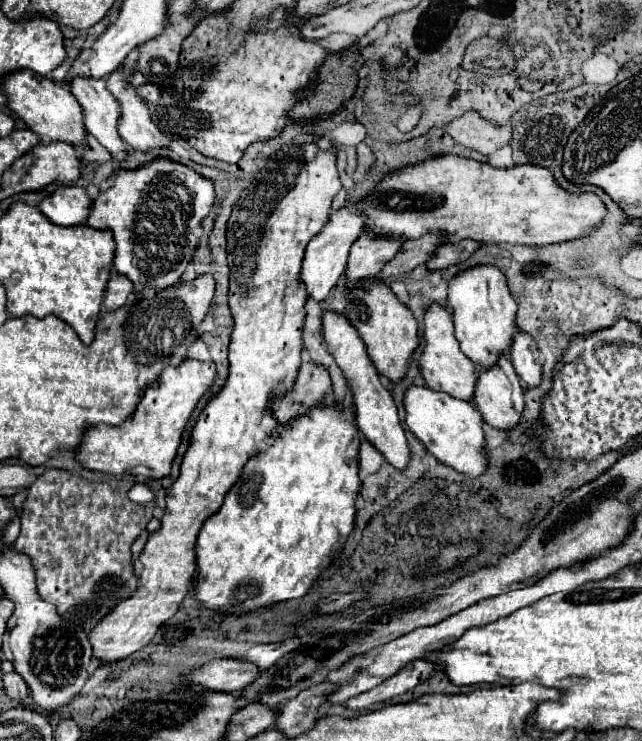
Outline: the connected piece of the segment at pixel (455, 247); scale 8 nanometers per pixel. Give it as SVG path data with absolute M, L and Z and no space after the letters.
M464 239L460 243L444 243L440 251L436 251L432 255L432 259L426 263L428 269L442 269L454 263L460 263L464 259L468 259L482 243L474 241L474 239Z

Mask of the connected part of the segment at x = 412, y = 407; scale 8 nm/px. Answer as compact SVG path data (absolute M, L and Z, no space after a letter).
M412 385L404 395L404 409L406 409L408 429L424 443L424 447L434 457L438 457L438 461L454 467L456 471L468 477L476 477L484 473L486 441L482 431L482 415L474 409L474 405L462 399L456 399L448 393L434 391L430 387Z

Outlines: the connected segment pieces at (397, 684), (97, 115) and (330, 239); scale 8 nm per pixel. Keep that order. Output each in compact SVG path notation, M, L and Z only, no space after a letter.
M416 659L416 661L408 663L404 669L400 669L396 675L388 677L378 687L348 699L346 707L350 707L350 709L366 709L372 703L380 703L380 701L388 701L392 697L404 695L404 693L412 691L416 685L420 685L422 681L426 681L432 675L432 671L434 671L434 663L432 661Z
M72 77L64 83L74 99L80 103L84 113L86 129L106 147L116 159L122 159L126 153L126 145L116 129L118 105L112 93L108 93L104 79L94 77Z
M342 207L342 209L330 213L330 219L324 225L324 229L306 247L306 255L304 255L300 279L306 283L308 297L312 297L316 301L324 301L328 297L330 289L338 283L340 275L346 269L348 253L350 253L352 243L356 241L356 237L362 235L362 231L364 231L364 215L360 211Z

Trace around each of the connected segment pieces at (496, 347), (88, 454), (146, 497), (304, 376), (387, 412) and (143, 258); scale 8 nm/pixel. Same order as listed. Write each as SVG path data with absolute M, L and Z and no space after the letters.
M476 265L464 269L452 277L448 285L448 303L452 307L454 335L464 355L478 363L478 367L492 367L498 355L510 347L516 331L516 301L512 299L504 273L496 265Z
M186 359L178 369L164 369L164 373L144 391L132 419L120 427L98 425L92 427L80 445L78 459L84 467L110 475L140 475L140 477L166 477L170 475L172 461L182 443L184 427L198 401L210 391L216 379L216 365L212 361Z
M136 483L134 489L130 489L130 499L136 501L136 503L154 501L154 491L146 483Z
M302 363L296 377L294 391L272 401L272 413L278 423L290 423L296 417L308 413L314 407L324 405L326 395L332 391L332 379L324 365L320 363Z
M330 309L322 311L320 321L322 321L324 345L328 347L330 355L336 359L338 367L342 369L342 373L348 381L348 387L354 393L356 425L360 427L360 433L380 449L380 453L386 457L386 461L390 461L396 469L404 469L406 463L408 463L408 455L410 455L410 449L408 449L406 437L404 437L404 429L400 425L398 411L396 411L396 405L392 401L392 395L382 385L380 373L372 365L372 361L366 353L364 341L360 339L354 325L342 313L336 313L336 311L330 311Z
M156 157L136 169L118 169L118 173L114 173L108 181L112 185L102 189L98 197L92 201L86 223L94 229L112 229L116 241L114 269L126 275L138 291L142 291L146 285L150 285L156 291L176 285L186 269L188 259L192 257L198 245L198 237L194 235L194 231L214 207L216 201L214 181L202 177L194 169L168 157Z

